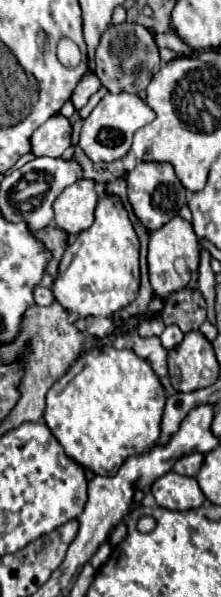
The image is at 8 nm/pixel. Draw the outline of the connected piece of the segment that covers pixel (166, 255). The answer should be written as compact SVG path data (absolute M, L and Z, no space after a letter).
M176 216L164 228L150 234L148 246L150 284L160 298L166 298L168 294L182 290L190 282L190 274L198 270L198 260L200 260L200 242L188 220Z

